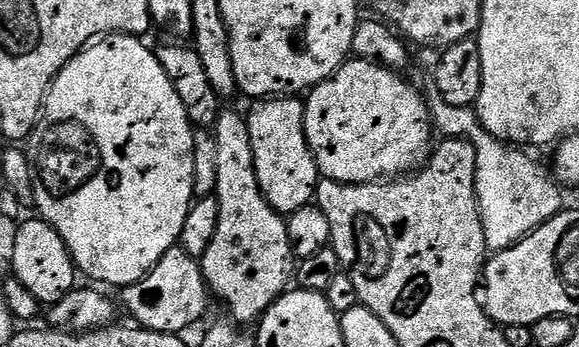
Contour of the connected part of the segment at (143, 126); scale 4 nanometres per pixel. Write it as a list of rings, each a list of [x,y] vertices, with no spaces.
[[[112,34],[104,36],[90,46],[78,52],[57,74],[43,101],[43,115],[39,124],[31,134],[25,151],[31,163],[33,186],[35,187],[35,208],[38,215],[53,225],[57,234],[65,242],[67,252],[71,256],[76,269],[83,272],[96,285],[112,284],[116,290],[128,288],[147,275],[161,262],[161,258],[170,248],[179,244],[179,235],[185,226],[185,218],[196,199],[193,186],[193,150],[195,149],[196,129],[193,127],[189,114],[177,98],[177,90],[173,90],[173,82],[169,82],[169,74],[161,70],[161,62],[155,57],[154,51],[143,45],[144,41],[137,36]]]

